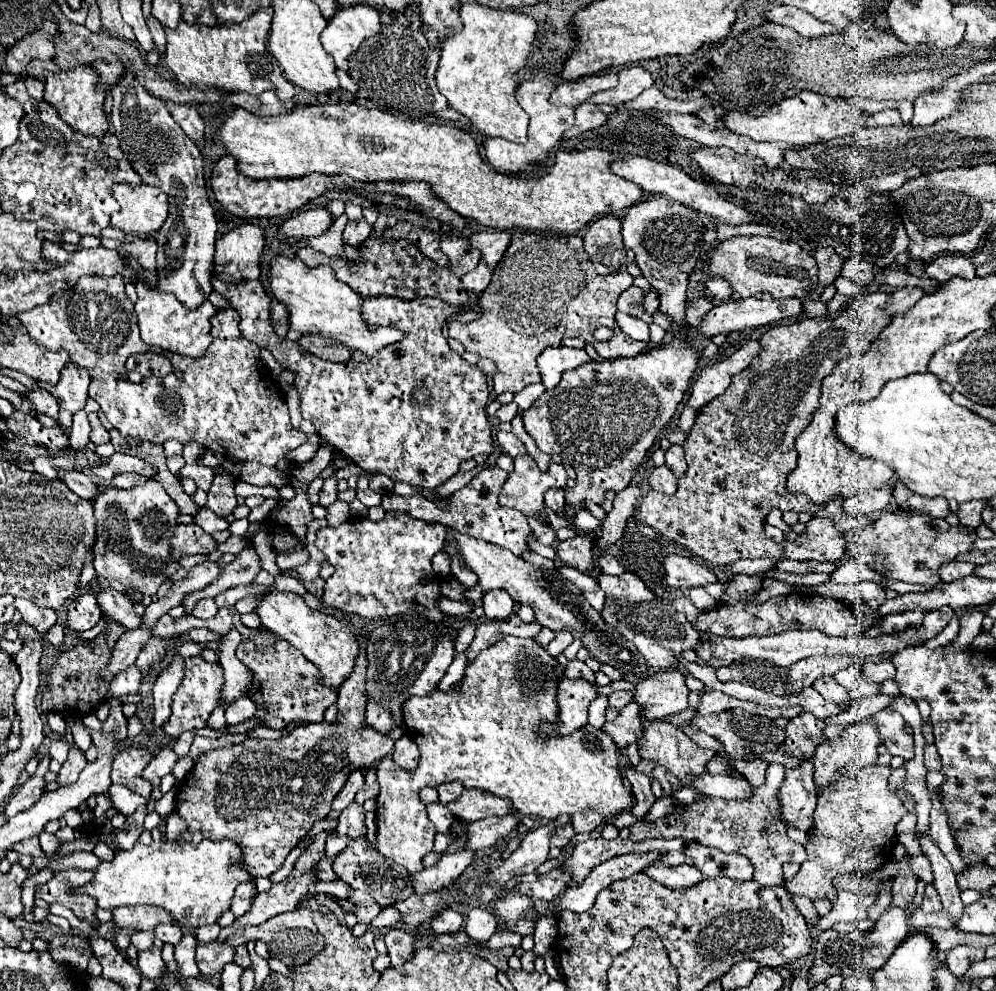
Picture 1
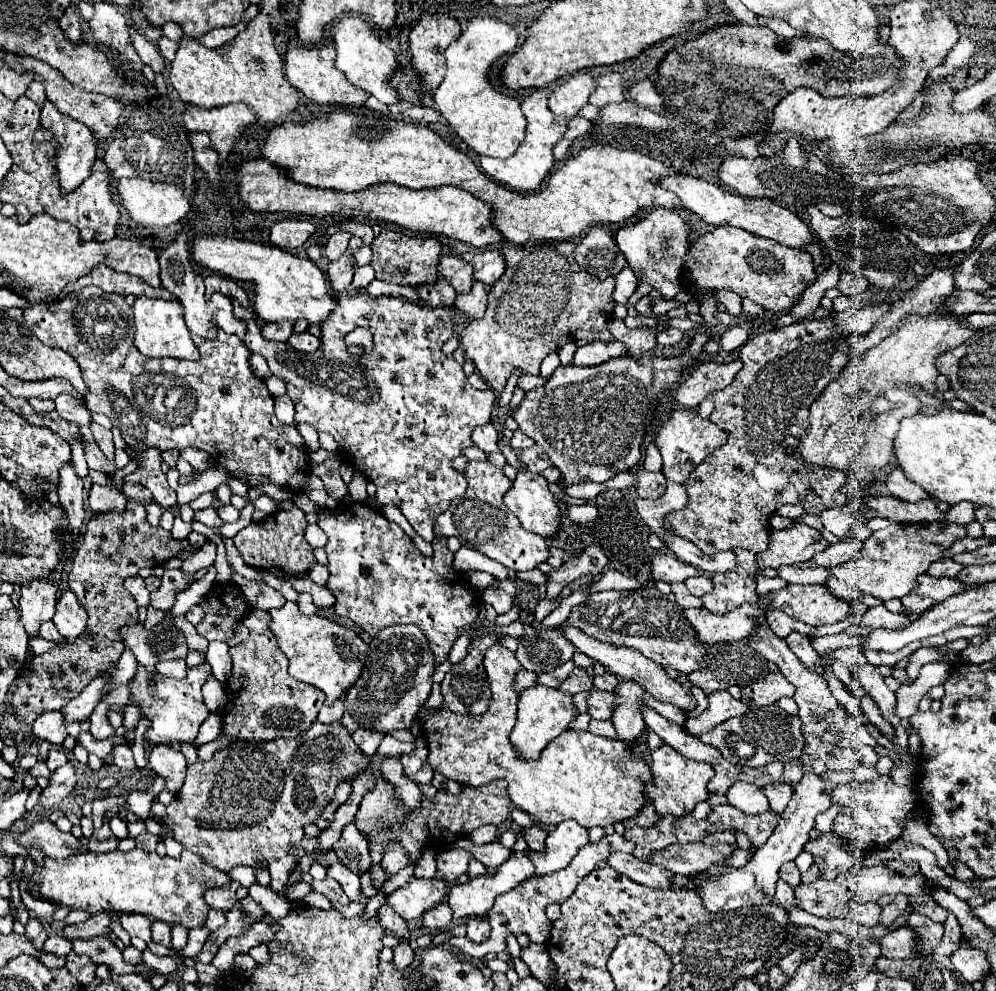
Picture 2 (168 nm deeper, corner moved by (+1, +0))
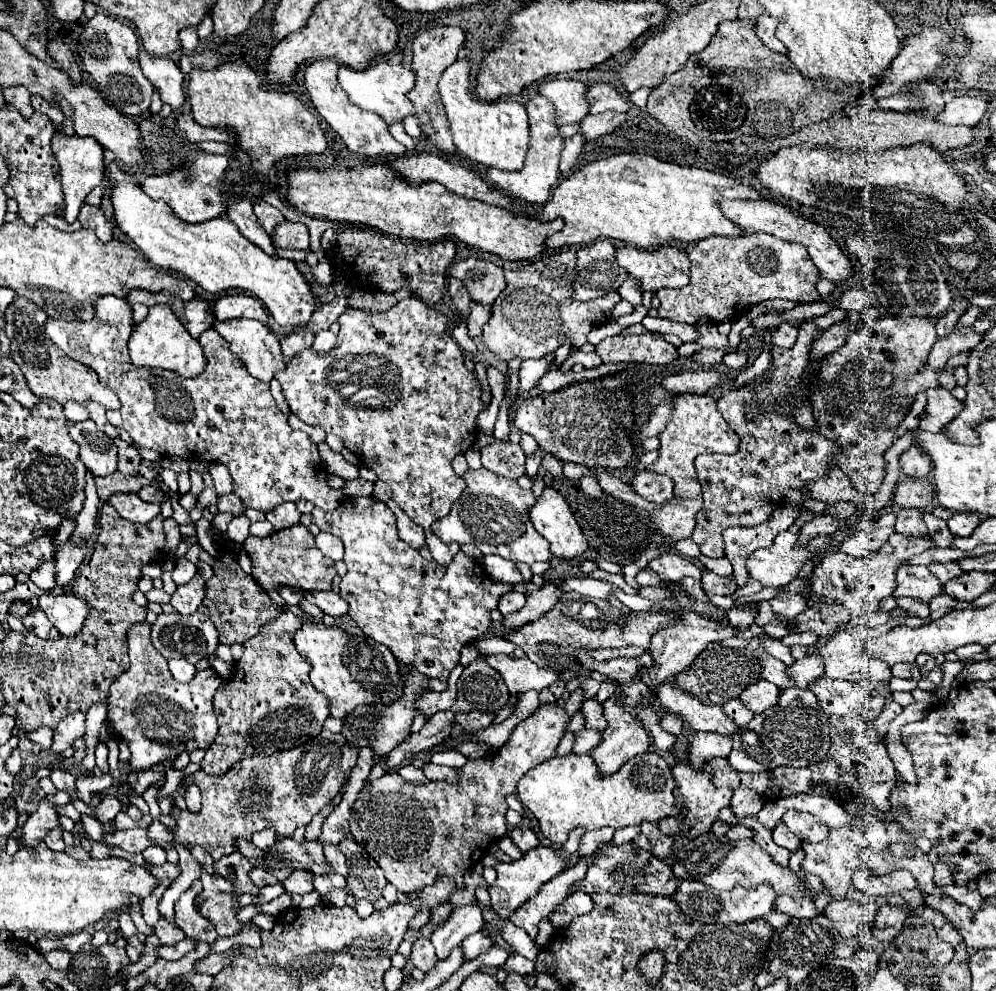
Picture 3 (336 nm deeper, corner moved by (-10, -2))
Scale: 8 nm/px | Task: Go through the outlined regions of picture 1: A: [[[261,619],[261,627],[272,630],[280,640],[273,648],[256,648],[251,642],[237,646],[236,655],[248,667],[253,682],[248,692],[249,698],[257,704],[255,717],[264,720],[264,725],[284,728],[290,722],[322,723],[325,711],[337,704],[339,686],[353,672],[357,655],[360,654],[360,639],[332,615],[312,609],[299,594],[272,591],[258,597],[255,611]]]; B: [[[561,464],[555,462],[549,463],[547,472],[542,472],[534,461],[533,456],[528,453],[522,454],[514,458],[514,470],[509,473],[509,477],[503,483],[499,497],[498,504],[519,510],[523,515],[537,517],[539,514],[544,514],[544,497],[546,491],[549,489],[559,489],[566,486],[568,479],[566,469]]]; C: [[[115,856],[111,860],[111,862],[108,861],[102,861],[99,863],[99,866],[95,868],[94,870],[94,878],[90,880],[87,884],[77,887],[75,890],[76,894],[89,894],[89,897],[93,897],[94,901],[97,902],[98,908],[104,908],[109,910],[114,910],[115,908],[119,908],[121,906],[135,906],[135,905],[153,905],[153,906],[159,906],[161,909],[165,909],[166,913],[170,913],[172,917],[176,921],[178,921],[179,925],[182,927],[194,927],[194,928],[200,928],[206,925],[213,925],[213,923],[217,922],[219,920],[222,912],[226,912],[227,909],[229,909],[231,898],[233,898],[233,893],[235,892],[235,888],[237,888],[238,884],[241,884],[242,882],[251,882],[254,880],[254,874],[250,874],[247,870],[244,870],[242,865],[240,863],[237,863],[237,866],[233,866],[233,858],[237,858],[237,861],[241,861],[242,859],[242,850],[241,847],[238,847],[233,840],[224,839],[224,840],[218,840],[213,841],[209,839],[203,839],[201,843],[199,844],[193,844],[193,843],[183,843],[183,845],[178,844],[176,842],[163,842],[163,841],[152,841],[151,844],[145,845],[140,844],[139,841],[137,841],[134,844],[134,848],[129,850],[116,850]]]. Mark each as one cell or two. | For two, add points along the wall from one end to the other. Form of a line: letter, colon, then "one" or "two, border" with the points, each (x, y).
A: two, border (280, 639), (293, 645), (308, 659), (320, 672), (321, 680), (326, 685), (337, 689)
B: one
C: one

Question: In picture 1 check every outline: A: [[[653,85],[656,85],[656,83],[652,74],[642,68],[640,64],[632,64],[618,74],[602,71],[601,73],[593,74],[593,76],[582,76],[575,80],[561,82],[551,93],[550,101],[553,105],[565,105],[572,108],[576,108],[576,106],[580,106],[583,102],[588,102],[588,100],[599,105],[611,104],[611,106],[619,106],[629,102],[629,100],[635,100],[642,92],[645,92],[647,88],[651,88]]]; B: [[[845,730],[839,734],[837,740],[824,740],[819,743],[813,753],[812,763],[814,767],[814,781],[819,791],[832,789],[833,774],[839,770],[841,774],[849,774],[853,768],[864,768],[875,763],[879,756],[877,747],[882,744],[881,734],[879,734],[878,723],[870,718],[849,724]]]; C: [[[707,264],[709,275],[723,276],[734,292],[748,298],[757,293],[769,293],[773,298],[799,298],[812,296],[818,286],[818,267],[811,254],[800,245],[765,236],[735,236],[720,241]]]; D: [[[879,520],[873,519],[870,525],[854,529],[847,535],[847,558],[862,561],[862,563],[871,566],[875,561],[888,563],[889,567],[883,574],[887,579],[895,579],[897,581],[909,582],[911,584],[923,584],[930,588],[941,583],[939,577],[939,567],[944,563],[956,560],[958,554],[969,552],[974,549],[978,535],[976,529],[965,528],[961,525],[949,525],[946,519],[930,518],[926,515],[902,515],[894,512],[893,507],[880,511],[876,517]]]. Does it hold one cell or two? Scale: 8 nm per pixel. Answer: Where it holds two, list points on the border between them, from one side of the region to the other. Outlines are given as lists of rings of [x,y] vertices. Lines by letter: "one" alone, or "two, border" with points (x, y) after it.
A: two, border (618, 74), (615, 85), (608, 89), (597, 91), (589, 99)
B: one
C: one
D: one

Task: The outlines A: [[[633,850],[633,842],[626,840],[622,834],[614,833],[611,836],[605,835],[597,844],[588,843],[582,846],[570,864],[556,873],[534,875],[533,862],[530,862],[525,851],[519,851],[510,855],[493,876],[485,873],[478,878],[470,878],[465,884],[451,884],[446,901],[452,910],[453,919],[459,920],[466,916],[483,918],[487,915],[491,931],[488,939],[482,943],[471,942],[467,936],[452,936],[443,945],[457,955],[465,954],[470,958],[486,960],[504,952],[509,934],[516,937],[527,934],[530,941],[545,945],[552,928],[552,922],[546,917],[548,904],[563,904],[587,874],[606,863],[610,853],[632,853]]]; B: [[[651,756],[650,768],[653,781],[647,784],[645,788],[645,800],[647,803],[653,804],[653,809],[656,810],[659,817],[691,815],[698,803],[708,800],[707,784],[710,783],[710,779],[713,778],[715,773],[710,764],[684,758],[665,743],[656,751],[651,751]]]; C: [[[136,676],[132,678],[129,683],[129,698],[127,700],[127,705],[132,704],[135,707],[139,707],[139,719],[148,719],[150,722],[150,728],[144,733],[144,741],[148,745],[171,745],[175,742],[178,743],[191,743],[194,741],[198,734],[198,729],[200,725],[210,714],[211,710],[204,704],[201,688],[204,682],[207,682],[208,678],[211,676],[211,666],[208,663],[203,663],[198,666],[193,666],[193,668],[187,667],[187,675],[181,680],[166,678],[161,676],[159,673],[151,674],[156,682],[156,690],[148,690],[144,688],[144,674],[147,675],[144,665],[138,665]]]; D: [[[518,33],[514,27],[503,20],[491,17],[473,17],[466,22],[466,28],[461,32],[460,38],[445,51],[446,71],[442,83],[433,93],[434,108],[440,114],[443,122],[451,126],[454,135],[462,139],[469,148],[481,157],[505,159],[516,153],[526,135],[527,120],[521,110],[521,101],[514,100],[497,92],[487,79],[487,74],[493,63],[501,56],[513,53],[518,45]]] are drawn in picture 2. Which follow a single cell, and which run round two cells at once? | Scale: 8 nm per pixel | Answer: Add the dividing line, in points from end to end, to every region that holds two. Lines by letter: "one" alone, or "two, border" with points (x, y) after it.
A: two, border (535, 875), (524, 879), (508, 891), (502, 893), (493, 902), (487, 914)
B: one
C: one
D: one

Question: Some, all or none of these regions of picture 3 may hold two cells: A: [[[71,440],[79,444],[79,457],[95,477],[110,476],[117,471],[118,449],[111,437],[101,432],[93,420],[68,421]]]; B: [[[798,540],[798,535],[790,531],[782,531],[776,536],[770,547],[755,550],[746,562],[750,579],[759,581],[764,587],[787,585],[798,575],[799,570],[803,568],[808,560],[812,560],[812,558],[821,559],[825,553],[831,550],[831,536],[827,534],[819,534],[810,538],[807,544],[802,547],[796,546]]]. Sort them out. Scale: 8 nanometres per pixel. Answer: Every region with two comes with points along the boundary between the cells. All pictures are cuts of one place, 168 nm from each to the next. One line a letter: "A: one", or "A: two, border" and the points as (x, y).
A: one
B: one

